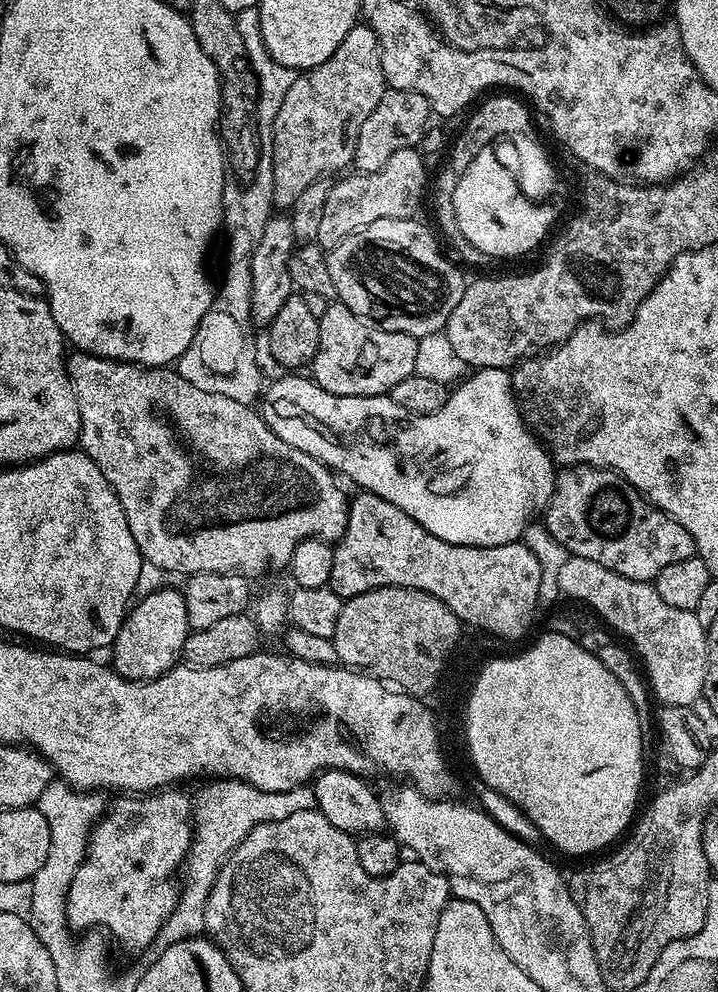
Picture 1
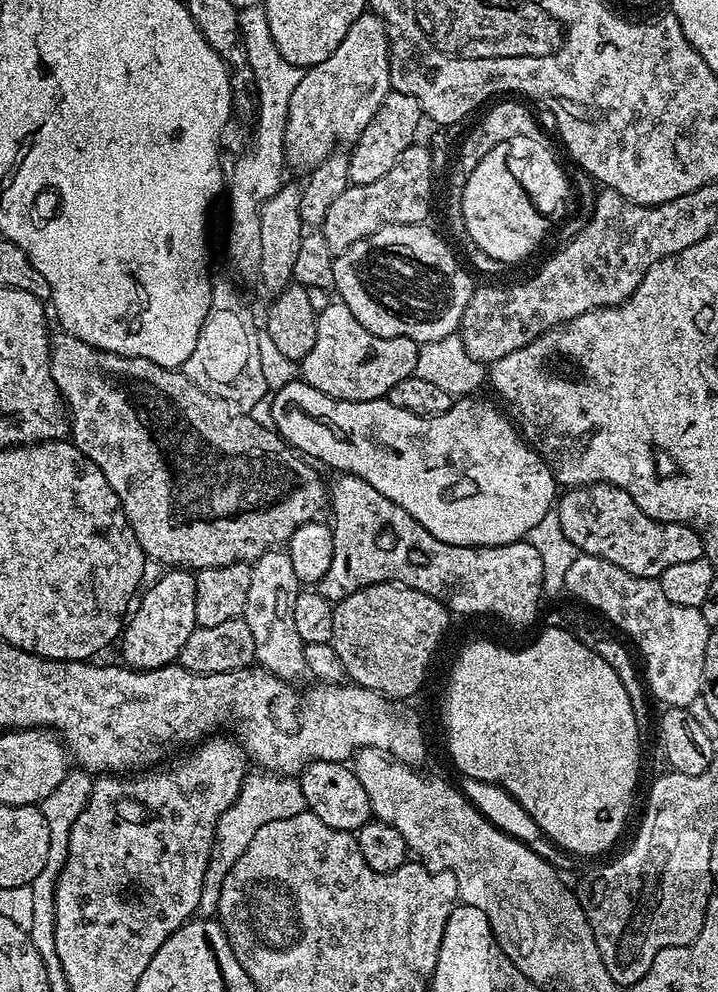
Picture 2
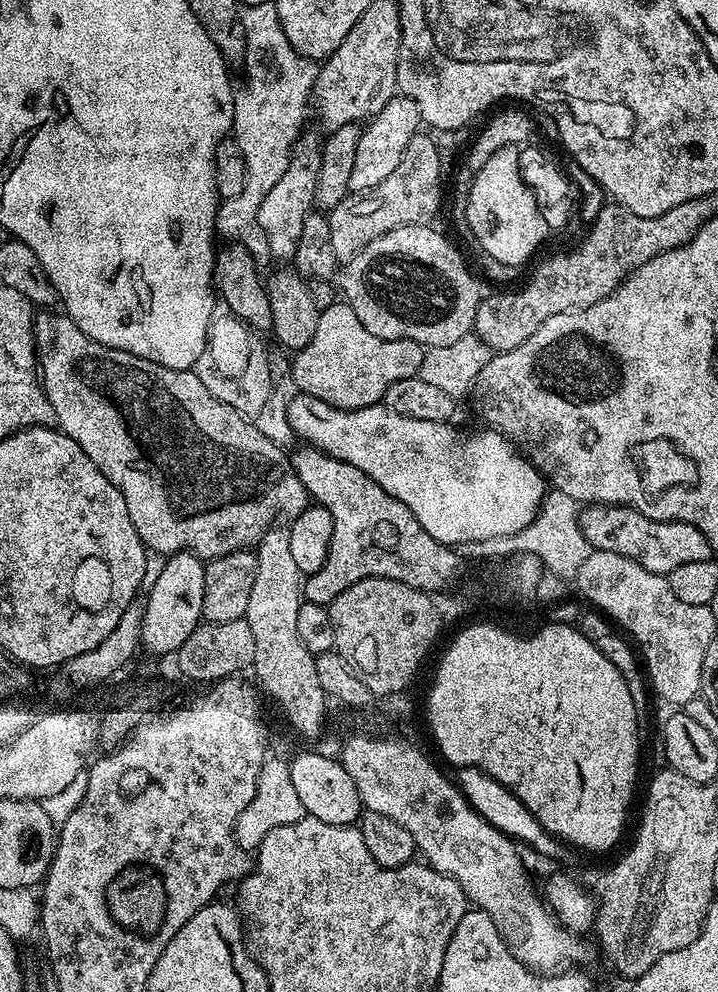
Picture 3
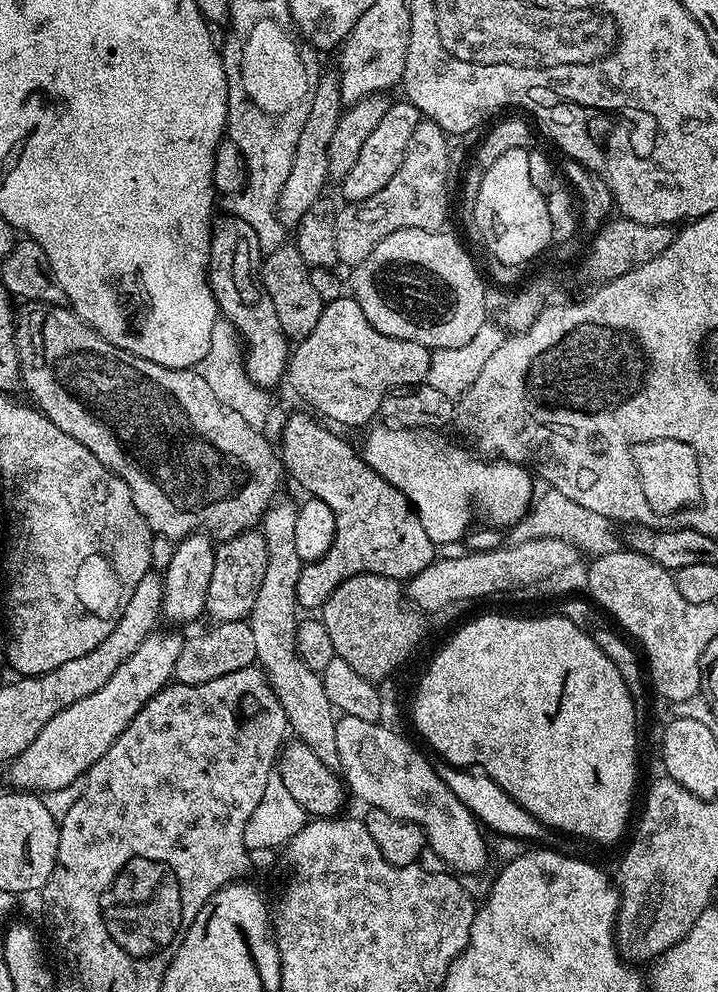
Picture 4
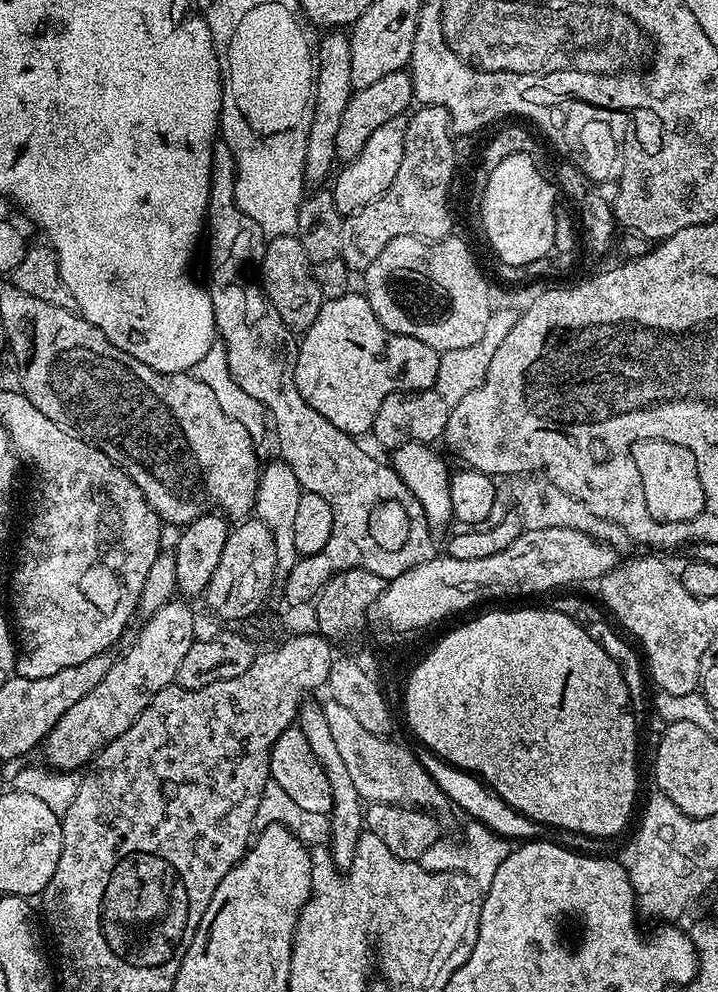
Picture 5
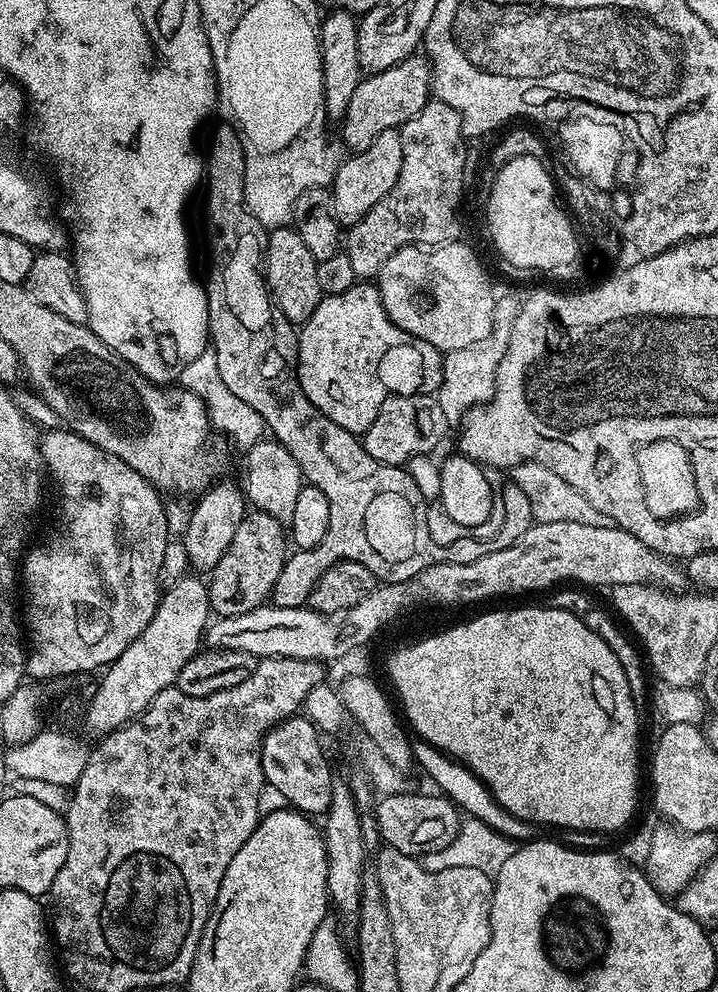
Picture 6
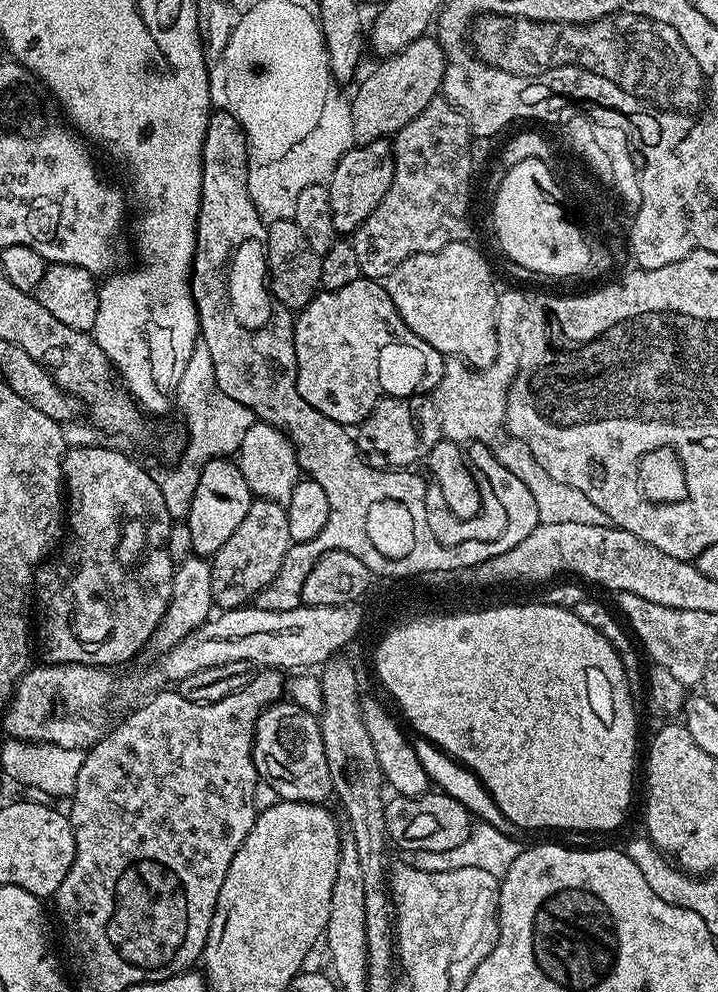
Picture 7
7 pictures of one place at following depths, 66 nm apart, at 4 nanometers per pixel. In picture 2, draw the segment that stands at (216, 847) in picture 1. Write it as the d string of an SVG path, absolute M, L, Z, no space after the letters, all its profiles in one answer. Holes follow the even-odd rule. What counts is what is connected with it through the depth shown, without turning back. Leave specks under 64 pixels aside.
M252 774L245 779L238 798L220 816L218 855L208 865L208 873L204 879L204 897L200 900L201 913L208 914L215 909L224 875L232 869L234 861L244 853L246 846L250 846L254 834L258 834L258 830L262 830L266 822L278 822L278 818L294 818L294 814L302 814L308 807L306 798L302 798L302 786L299 779L275 774L259 775Z

